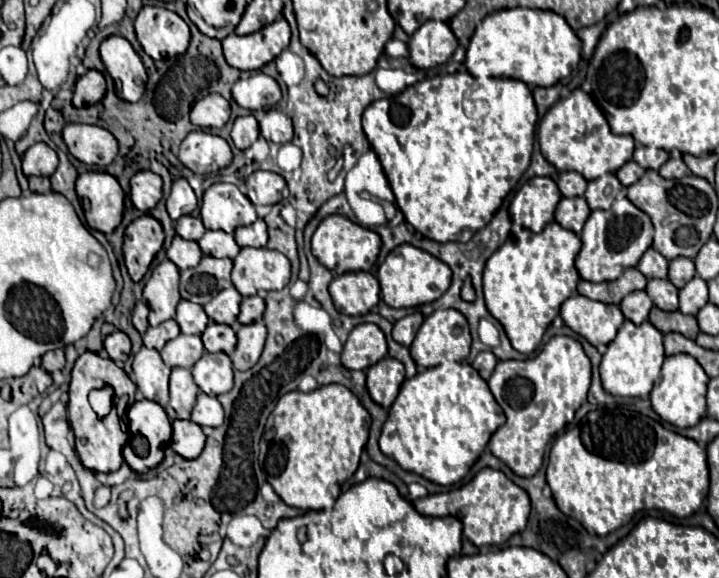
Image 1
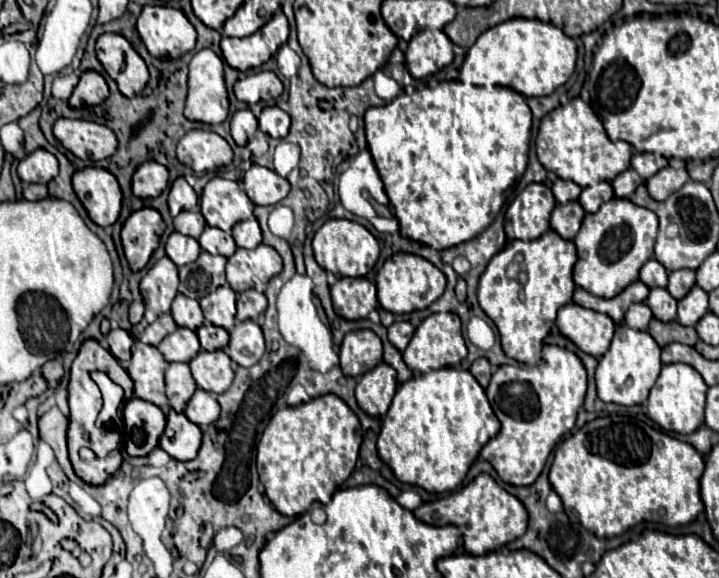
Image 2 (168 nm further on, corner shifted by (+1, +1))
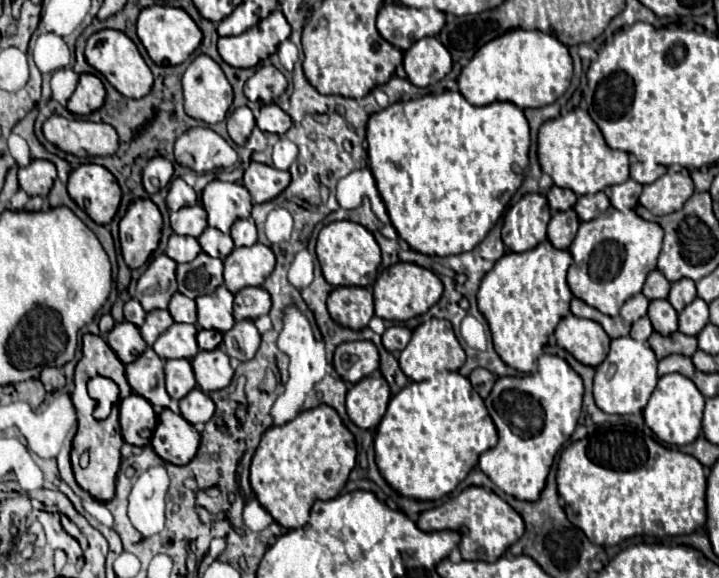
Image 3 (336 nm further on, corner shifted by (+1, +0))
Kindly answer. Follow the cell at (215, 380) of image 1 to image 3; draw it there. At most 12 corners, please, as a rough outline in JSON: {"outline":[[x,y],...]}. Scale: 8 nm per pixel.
{"outline":[[201,350],[191,360],[203,392],[223,390],[233,380],[229,356]]}

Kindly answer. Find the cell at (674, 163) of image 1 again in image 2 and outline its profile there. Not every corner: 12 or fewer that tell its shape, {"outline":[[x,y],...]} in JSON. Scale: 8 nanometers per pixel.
{"outline":[[665,167],[645,187],[655,201],[689,181],[685,167]]}

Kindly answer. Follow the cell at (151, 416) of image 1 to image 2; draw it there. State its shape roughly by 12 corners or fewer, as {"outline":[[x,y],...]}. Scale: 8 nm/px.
{"outline":[[129,399],[123,407],[125,449],[149,455],[165,431],[153,403]]}

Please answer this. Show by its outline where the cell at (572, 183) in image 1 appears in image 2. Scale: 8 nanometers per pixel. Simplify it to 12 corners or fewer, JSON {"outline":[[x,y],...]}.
{"outline":[[557,179],[551,187],[557,203],[577,201],[581,187]]}

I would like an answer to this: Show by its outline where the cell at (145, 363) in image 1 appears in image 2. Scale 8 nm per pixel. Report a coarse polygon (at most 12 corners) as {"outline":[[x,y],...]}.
{"outline":[[133,344],[127,373],[135,397],[165,407],[163,373],[157,347]]}

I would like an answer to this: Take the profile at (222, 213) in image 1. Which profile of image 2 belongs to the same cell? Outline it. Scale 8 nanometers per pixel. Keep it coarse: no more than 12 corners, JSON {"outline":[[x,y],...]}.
{"outline":[[213,177],[201,193],[211,227],[231,231],[255,205],[235,181]]}

